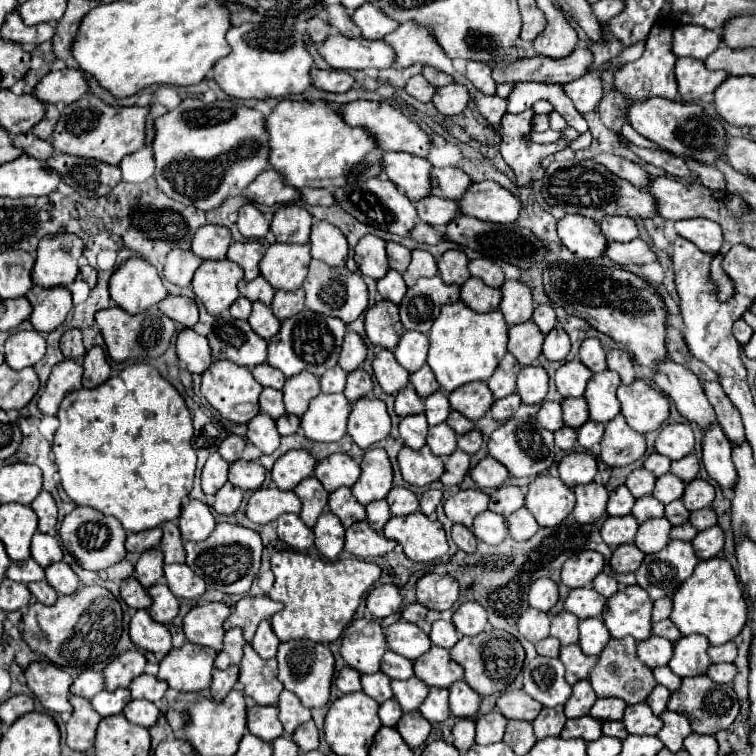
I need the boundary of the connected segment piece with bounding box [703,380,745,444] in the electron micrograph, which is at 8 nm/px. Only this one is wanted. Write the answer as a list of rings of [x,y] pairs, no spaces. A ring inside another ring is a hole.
[[[707,380],[703,382],[703,388],[705,388],[705,394],[715,410],[715,416],[717,416],[717,422],[721,424],[721,428],[725,430],[727,438],[735,444],[741,444],[743,438],[745,438],[745,432],[743,432],[743,422],[741,422],[741,414],[739,410],[733,406],[733,402],[727,398],[727,394],[723,392],[723,388],[719,386],[717,380]]]

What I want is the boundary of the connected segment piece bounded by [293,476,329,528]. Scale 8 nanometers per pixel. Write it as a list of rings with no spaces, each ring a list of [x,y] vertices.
[[[315,476],[301,480],[293,492],[301,498],[301,504],[303,504],[301,514],[299,514],[301,520],[305,522],[305,526],[313,528],[317,518],[327,510],[329,492],[323,488],[323,484]]]

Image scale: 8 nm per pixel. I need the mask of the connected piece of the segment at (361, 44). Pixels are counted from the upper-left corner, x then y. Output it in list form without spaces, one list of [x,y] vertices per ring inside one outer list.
[[[341,34],[329,36],[319,48],[319,54],[329,66],[343,66],[335,70],[365,70],[365,68],[391,68],[395,64],[395,52],[391,52],[391,46],[387,46],[383,40],[365,40],[365,38],[347,38]]]

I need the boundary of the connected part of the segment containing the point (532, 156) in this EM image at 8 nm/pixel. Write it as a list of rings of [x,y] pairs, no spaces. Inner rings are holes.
[[[525,110],[525,112],[519,112],[519,114],[505,114],[503,116],[503,136],[501,136],[501,156],[503,160],[515,170],[517,174],[517,186],[525,186],[537,178],[543,176],[543,168],[541,168],[541,160],[549,154],[555,154],[563,148],[567,148],[573,140],[579,138],[579,132],[573,130],[573,128],[563,128],[561,130],[561,138],[557,142],[551,142],[551,144],[533,144],[527,140],[527,134],[531,132],[531,120],[533,120],[535,112],[533,110]]]

